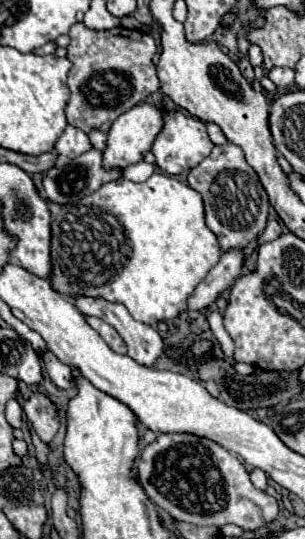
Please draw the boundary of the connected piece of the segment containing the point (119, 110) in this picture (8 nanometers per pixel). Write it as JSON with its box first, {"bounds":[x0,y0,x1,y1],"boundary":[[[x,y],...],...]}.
{"bounds":[67,24,161,132],"boundary":[[[75,24],[69,30],[71,44],[67,48],[67,58],[73,68],[69,70],[67,86],[71,90],[71,100],[67,104],[67,122],[83,132],[101,130],[109,132],[111,124],[129,108],[143,102],[147,96],[161,88],[157,78],[157,66],[153,64],[153,54],[157,44],[151,34],[129,28],[113,28],[105,32],[89,30],[85,24]]]}

